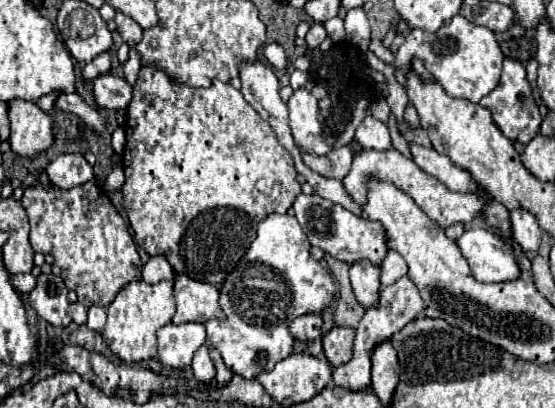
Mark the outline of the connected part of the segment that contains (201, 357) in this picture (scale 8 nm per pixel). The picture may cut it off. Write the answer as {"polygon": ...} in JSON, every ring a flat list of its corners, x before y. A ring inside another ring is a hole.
{"polygon":[[207,345,197,349,191,369,193,369,193,375,199,383,211,383,215,379,215,365,207,353]]}

